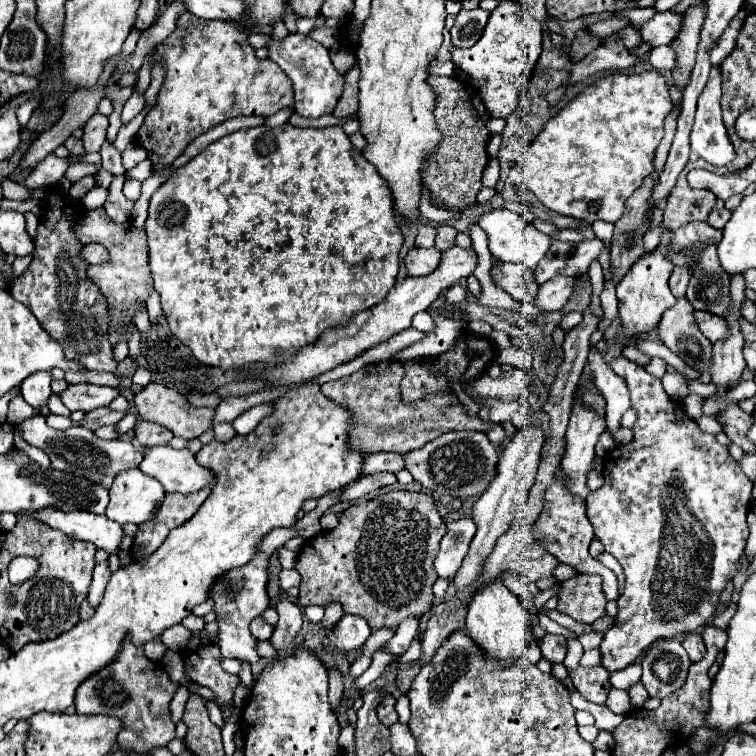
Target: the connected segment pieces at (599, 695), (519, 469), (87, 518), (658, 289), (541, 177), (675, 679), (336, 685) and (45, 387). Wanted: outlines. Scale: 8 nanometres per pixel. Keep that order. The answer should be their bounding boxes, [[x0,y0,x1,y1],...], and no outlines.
[[563,636,609,704],[453,428,543,590],[23,508,123,554],[615,230,675,348],[519,70,671,222],[641,640,691,698],[329,670,343,708],[21,372,51,408]]

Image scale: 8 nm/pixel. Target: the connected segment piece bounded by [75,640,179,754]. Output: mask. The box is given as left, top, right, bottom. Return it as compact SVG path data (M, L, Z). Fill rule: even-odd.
M125 640L119 658L101 672L87 678L75 696L75 708L79 714L109 714L123 722L119 734L119 746L147 754L153 748L167 746L175 738L175 724L171 722L169 702L175 696L179 684L171 682L159 662L151 662L141 654L141 648Z

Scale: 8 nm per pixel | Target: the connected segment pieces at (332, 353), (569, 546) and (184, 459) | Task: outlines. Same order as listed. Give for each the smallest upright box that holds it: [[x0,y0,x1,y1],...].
[[265,246,477,388],[533,468,617,600],[139,446,215,494]]

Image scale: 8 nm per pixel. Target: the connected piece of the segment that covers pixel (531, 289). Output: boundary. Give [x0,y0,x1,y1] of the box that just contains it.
[491,262,539,302]

